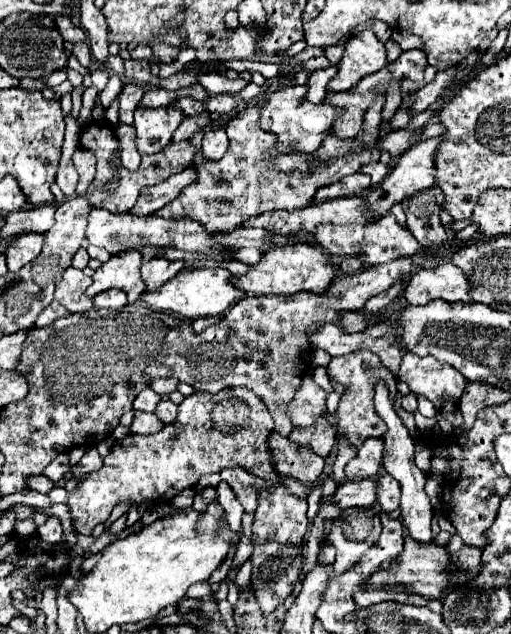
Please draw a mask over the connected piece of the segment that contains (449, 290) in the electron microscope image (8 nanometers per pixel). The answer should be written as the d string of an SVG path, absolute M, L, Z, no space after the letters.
M451 263L417 271L405 287L405 297L411 305L423 305L431 299L445 299L449 303L471 301L465 273Z

